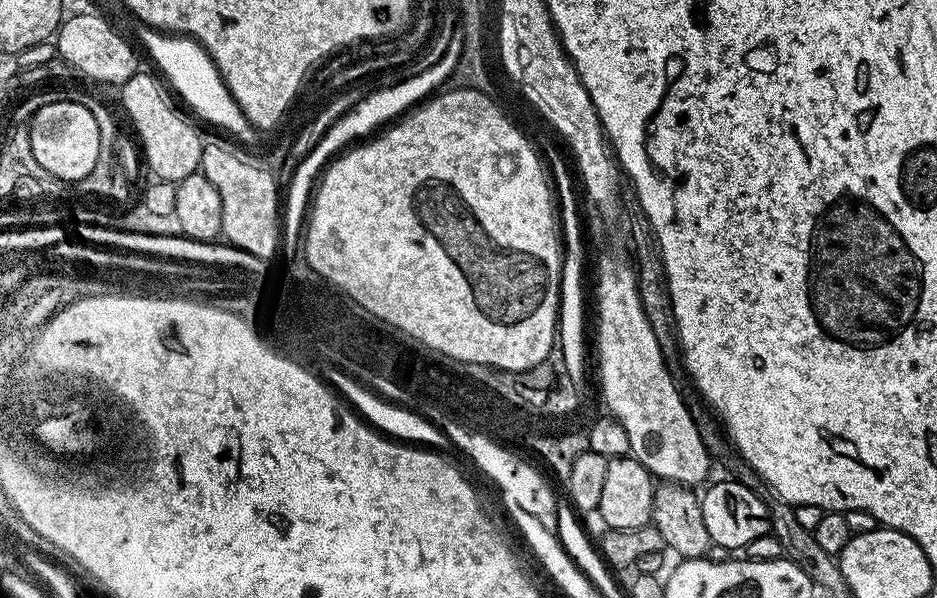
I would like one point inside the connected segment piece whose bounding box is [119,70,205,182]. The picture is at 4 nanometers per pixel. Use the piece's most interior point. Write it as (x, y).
(172, 147)

